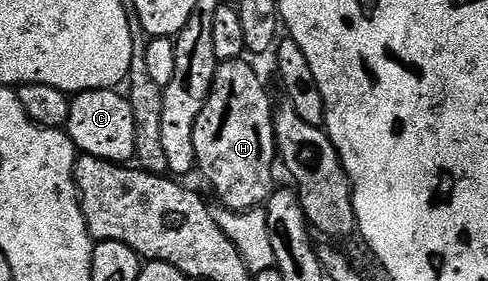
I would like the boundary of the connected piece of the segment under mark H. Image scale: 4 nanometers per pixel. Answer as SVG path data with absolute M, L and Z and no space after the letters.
M242 58L239 60L222 60L218 63L217 73L213 79L209 97L199 114L199 122L195 122L195 158L199 165L200 175L205 175L206 182L217 191L218 198L222 200L220 203L233 212L249 212L252 208L261 208L269 201L269 195L275 191L275 183L273 184L273 163L277 164L279 160L275 130L273 129L275 104L274 101L269 101L269 92L265 89L264 82L257 77L256 70L247 61L248 59Z

